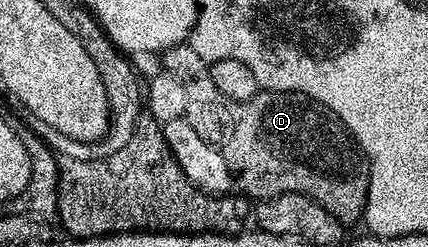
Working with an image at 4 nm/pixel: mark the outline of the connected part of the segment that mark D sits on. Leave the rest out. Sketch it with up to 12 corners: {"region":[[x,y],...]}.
{"region":[[191,43],[162,53],[184,116],[253,201],[364,214],[368,158],[301,92],[226,98]]}

